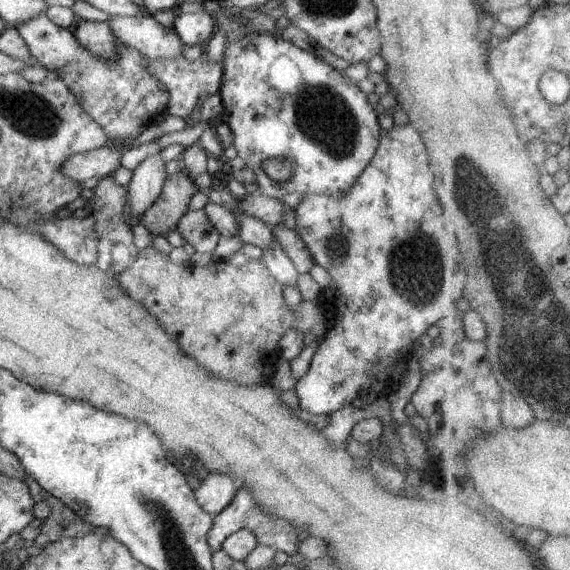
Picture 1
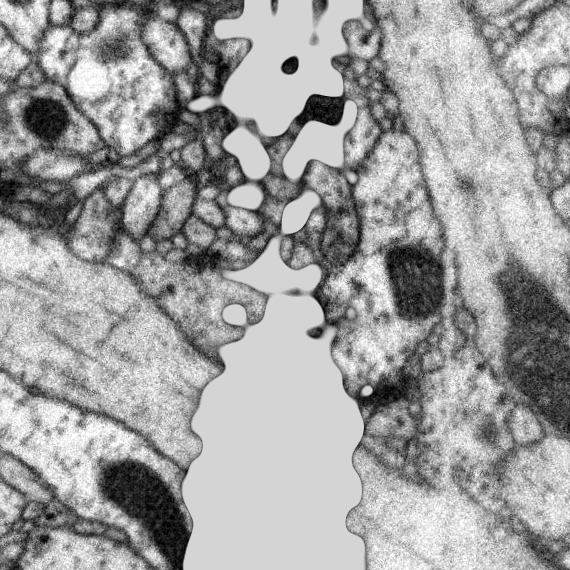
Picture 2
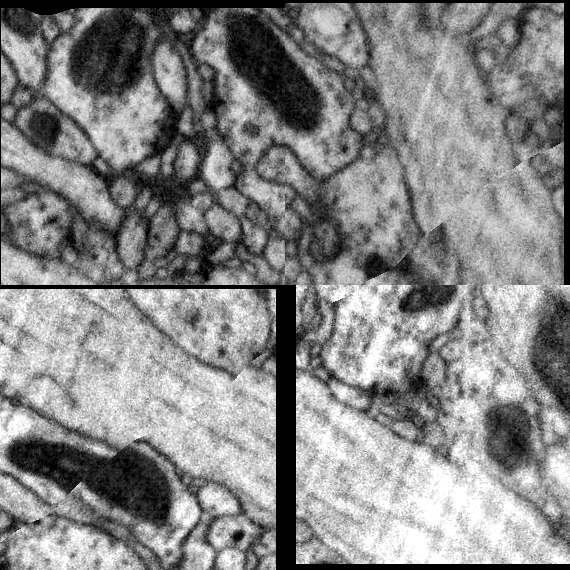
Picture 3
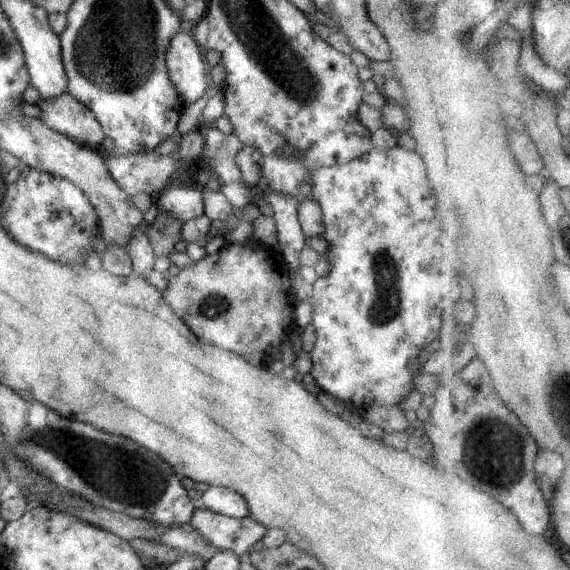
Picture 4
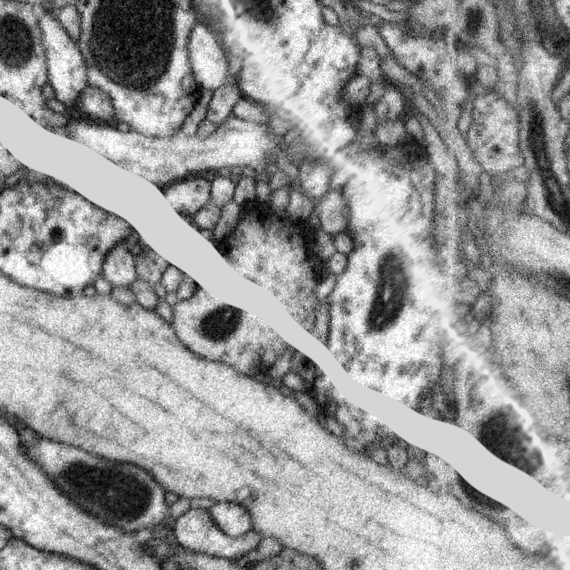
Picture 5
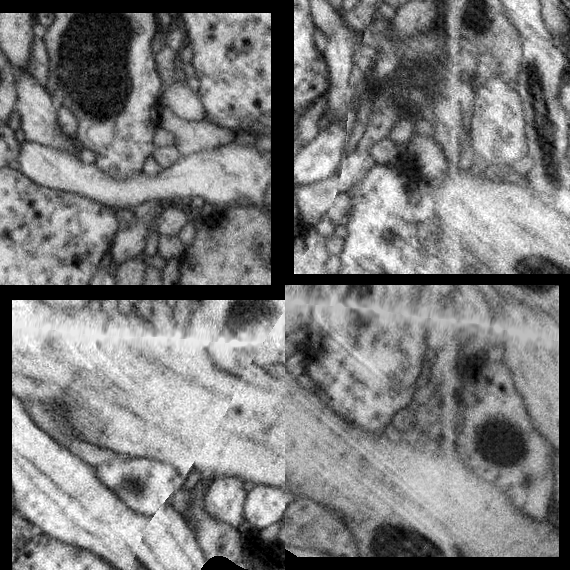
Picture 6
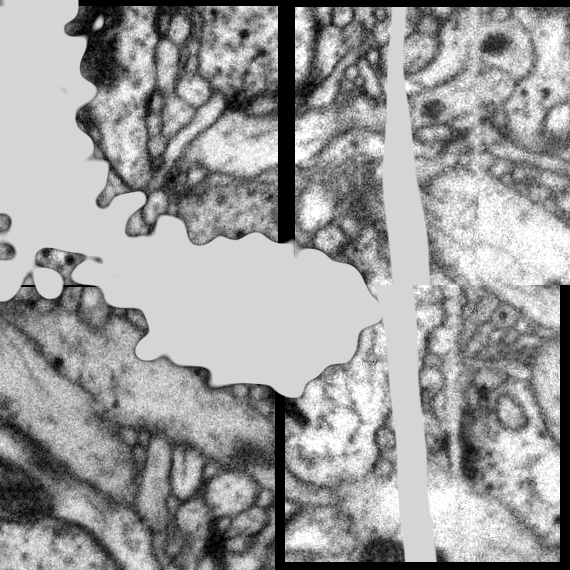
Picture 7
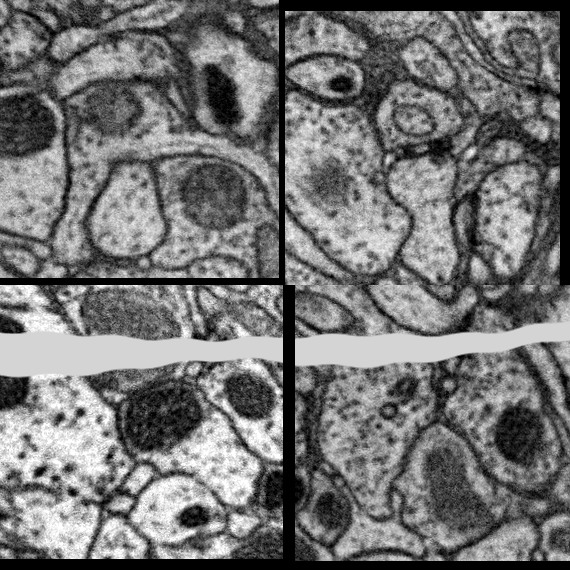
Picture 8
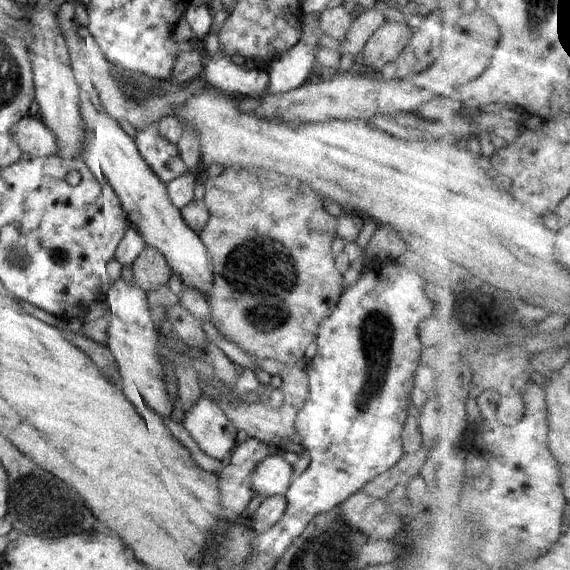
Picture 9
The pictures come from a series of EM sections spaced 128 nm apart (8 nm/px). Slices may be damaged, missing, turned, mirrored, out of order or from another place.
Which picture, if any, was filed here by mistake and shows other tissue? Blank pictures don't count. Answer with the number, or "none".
8

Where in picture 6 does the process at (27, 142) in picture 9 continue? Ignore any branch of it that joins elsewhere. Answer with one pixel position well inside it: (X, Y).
(232, 172)

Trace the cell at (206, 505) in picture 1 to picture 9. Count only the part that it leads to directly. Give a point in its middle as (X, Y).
(272, 478)

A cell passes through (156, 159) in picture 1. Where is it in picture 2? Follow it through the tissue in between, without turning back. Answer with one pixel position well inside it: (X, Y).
(143, 203)

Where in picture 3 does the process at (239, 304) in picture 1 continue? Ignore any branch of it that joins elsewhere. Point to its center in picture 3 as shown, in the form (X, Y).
(215, 312)

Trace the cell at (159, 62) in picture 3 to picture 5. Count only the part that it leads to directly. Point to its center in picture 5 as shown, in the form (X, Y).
(209, 63)

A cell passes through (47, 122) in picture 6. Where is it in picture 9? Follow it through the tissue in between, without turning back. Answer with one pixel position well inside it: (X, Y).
(144, 196)

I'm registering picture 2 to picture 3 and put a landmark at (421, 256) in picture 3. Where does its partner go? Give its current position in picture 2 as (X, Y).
(419, 259)

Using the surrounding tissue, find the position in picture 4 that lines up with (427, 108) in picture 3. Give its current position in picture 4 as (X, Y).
(441, 100)

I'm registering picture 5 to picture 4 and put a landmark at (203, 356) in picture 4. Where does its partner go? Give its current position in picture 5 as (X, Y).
(200, 372)

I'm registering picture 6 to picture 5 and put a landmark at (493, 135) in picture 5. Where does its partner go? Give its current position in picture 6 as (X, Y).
(497, 127)

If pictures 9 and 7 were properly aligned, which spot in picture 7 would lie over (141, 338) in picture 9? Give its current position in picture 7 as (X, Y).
(111, 352)

